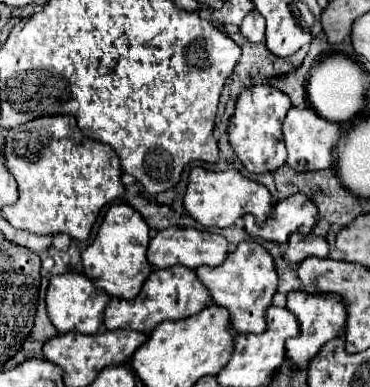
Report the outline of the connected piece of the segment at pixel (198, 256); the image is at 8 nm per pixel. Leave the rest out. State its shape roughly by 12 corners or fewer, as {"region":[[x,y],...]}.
{"region":[[196,228],[160,230],[146,258],[154,268],[226,260],[224,236]]}

